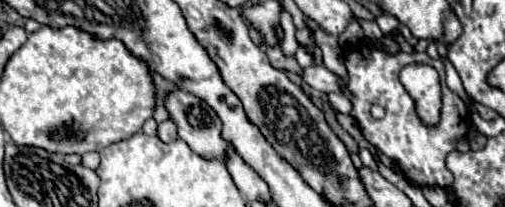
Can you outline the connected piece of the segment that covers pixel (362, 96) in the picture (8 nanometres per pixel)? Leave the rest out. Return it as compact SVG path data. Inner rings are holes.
M362 46L350 48L346 52L346 68L350 74L350 84L344 88L344 92L350 96L354 110L352 116L358 120L358 124L364 128L364 136L370 144L380 148L388 158L398 162L406 178L418 186L440 186L450 188L452 186L452 172L446 168L446 156L456 148L456 142L462 140L470 130L470 112L466 104L446 86L444 82L444 66L438 60L432 60L426 52L422 54L386 54L376 48L366 48L366 56L362 54ZM406 64L430 64L440 74L440 88L442 88L442 108L440 108L440 120L436 126L422 124L422 120L416 114L414 100L406 92L404 84L398 80L398 72ZM372 104L378 104L386 108L384 120L376 120L370 114Z

